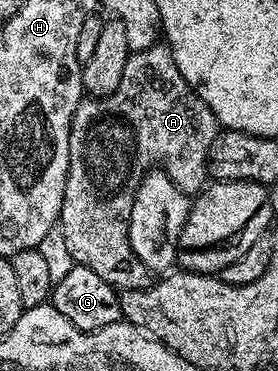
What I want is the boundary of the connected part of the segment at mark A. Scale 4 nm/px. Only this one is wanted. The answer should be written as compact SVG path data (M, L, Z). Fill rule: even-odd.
M157 42L151 48L146 48L140 52L131 52L125 62L125 74L121 74L121 82L117 86L117 90L113 90L113 94L108 96L96 96L80 100L77 110L73 114L73 122L69 130L69 170L65 178L65 194L63 195L63 205L59 211L57 225L57 232L63 235L63 248L72 256L70 259L81 266L89 266L89 270L94 270L100 278L105 278L105 282L109 282L116 290L141 288L150 285L153 280L152 273L133 254L131 243L129 242L129 234L127 233L139 183L142 182L143 175L146 172L152 171L153 166L158 166L177 185L188 186L187 184L191 183L199 184L198 186L206 185L209 180L207 174L209 146L213 146L213 142L219 136L220 131L219 119L215 117L213 110L209 110L209 106L205 106L202 98L191 89L189 82L185 82L181 70L177 70L177 62L166 43Z

